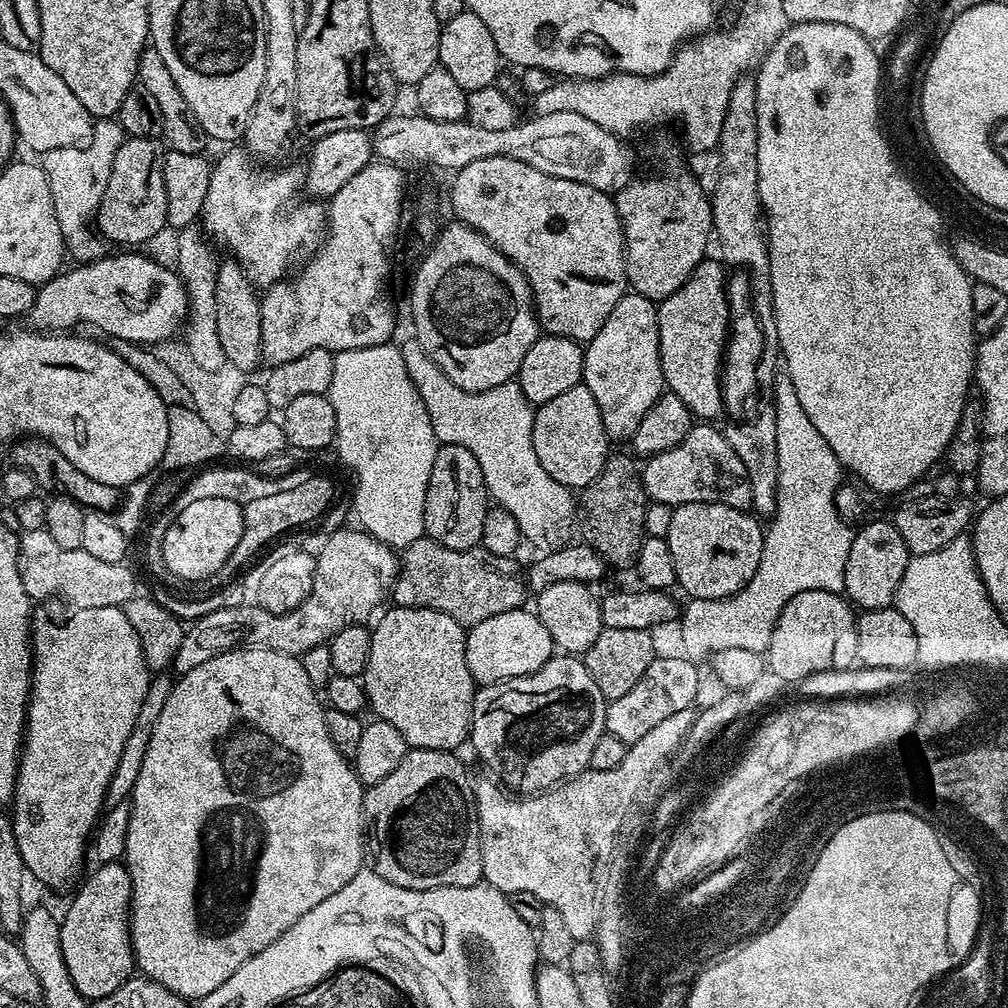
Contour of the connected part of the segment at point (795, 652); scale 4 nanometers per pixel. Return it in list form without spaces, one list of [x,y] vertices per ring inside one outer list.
[[[802,590],[802,594],[794,594],[786,606],[782,606],[782,614],[778,614],[778,622],[772,631],[772,637],[766,649],[766,668],[773,677],[785,685],[799,685],[801,680],[809,678],[820,671],[846,671],[857,663],[858,630],[856,629],[857,613],[853,605],[841,593],[826,590]]]

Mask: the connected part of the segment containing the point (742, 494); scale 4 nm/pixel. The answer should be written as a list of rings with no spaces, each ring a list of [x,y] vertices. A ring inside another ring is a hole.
[[[708,422],[697,423],[670,450],[643,461],[644,489],[649,501],[657,504],[689,504],[706,502],[731,508],[751,509],[750,478],[746,478],[746,466],[734,454],[730,442],[726,442],[719,427]]]

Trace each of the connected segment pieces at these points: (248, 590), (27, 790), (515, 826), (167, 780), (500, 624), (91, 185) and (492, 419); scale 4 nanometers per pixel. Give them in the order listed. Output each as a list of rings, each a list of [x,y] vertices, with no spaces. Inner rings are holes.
[[[298,534],[298,536],[292,540],[285,539],[281,541],[278,545],[275,545],[262,559],[259,559],[254,565],[251,565],[247,572],[241,577],[240,583],[242,582],[242,586],[240,588],[240,596],[239,599],[241,603],[244,603],[248,606],[256,606],[258,609],[269,610],[270,613],[288,613],[292,609],[296,609],[305,598],[309,596],[310,590],[313,588],[313,576],[315,570],[315,553],[318,549],[320,549],[321,541],[319,539],[315,540],[312,536],[300,536],[304,534]]]
[[[99,606],[97,609],[77,608],[73,616],[65,624],[55,624],[52,620],[33,619],[30,624],[30,643],[32,646],[32,690],[28,698],[28,714],[24,721],[24,739],[20,750],[20,767],[16,774],[16,790],[10,801],[10,821],[21,851],[22,862],[25,863],[31,879],[41,880],[52,888],[60,888],[71,880],[79,881],[84,868],[84,851],[90,848],[90,837],[96,831],[96,825],[104,808],[106,786],[110,786],[110,778],[114,770],[118,770],[118,757],[122,754],[122,746],[126,746],[126,738],[136,728],[138,710],[142,706],[142,698],[146,698],[146,690],[150,679],[150,669],[144,660],[142,646],[138,642],[138,634],[134,634],[134,626],[130,626],[130,618],[126,618],[123,607]]]
[[[692,708],[678,710],[678,714],[670,714],[654,730],[638,738],[618,766],[610,770],[588,768],[547,792],[527,798],[509,794],[495,779],[477,779],[474,784],[476,813],[487,884],[505,894],[534,894],[563,918],[573,941],[586,940],[596,916],[596,904],[592,904],[592,896],[596,896],[592,892],[592,868],[608,852],[612,832],[616,832],[629,801],[644,792],[648,772],[656,768],[656,760],[680,740],[684,728],[692,728],[693,719]]]
[[[236,648],[233,652],[223,652],[214,658],[210,658],[210,662],[202,662],[202,666],[194,666],[194,670],[183,673],[179,679],[173,683],[170,698],[166,698],[166,706],[162,706],[162,714],[158,714],[158,722],[152,728],[150,742],[146,746],[146,759],[142,762],[142,771],[138,773],[138,782],[134,782],[134,790],[130,797],[132,805],[130,810],[130,830],[126,834],[126,850],[122,860],[127,867],[130,882],[132,883],[130,931],[135,967],[139,971],[141,968],[144,971],[141,973],[147,979],[166,986],[166,990],[174,990],[174,994],[183,996],[189,1002],[195,1002],[206,994],[218,990],[218,986],[222,986],[222,982],[226,982],[226,978],[230,978],[230,974],[234,974],[234,970],[238,970],[238,966],[242,966],[242,962],[254,958],[262,950],[266,950],[266,946],[270,946],[282,933],[290,930],[290,926],[294,926],[294,922],[298,922],[298,918],[302,918],[310,910],[314,910],[314,906],[318,906],[318,902],[326,902],[326,898],[330,898],[330,894],[338,894],[338,890],[342,890],[342,886],[346,886],[346,882],[350,882],[350,878],[354,878],[354,874],[358,874],[361,868],[365,867],[364,793],[366,788],[360,783],[359,775],[350,763],[349,757],[343,756],[338,750],[338,746],[334,746],[334,742],[326,730],[325,705],[322,700],[322,705],[320,705],[320,700],[316,697],[319,696],[318,690],[310,682],[310,678],[306,678],[306,670],[302,670],[302,662],[299,658],[287,656],[274,650],[266,650],[265,648]]]
[[[515,608],[506,614],[494,614],[466,632],[466,666],[470,666],[470,674],[480,686],[530,674],[553,655],[550,633],[532,610]]]
[[[100,118],[94,123],[94,138],[85,148],[59,148],[43,153],[42,167],[50,194],[54,198],[54,214],[58,214],[58,226],[62,230],[64,246],[69,257],[76,262],[91,262],[101,255],[102,240],[94,231],[96,212],[110,178],[110,166],[114,166],[114,154],[124,144],[124,128],[116,118]]]
[[[408,338],[405,344],[399,345],[399,350],[402,362],[406,362],[406,374],[410,374],[410,382],[414,382],[414,390],[418,390],[418,398],[422,398],[426,414],[430,414],[430,426],[434,426],[437,441],[466,446],[466,450],[478,458],[489,497],[514,514],[514,522],[518,522],[518,530],[527,543],[529,540],[532,544],[559,545],[563,530],[571,520],[573,523],[578,504],[573,489],[554,482],[554,478],[542,470],[538,454],[534,454],[534,406],[526,394],[522,394],[519,383],[509,382],[494,386],[494,390],[467,392],[446,378],[416,339]]]

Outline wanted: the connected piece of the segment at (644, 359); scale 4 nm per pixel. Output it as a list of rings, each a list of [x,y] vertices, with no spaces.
[[[631,290],[624,293],[624,296],[618,302],[618,306],[614,306],[614,310],[610,310],[610,318],[606,318],[606,326],[602,326],[602,330],[598,330],[598,334],[594,334],[594,338],[587,341],[584,348],[584,378],[583,383],[590,390],[590,394],[594,394],[594,402],[598,402],[598,410],[602,410],[602,426],[606,430],[609,441],[624,440],[631,441],[633,434],[638,430],[638,426],[642,423],[642,418],[646,418],[646,410],[650,410],[650,406],[654,406],[654,402],[658,402],[658,398],[666,391],[664,375],[662,374],[662,362],[660,361],[660,339],[658,338],[658,314],[656,313],[657,301],[646,298],[642,294]]]

